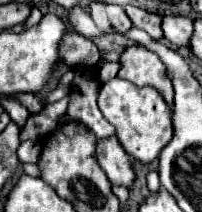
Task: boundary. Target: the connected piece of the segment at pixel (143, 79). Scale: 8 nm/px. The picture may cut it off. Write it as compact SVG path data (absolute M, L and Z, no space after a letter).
M134 45L134 47L126 47L120 55L120 71L118 71L120 79L126 79L134 85L152 85L156 87L166 103L172 105L172 83L166 75L164 63L158 59L158 55L150 53L146 47Z

